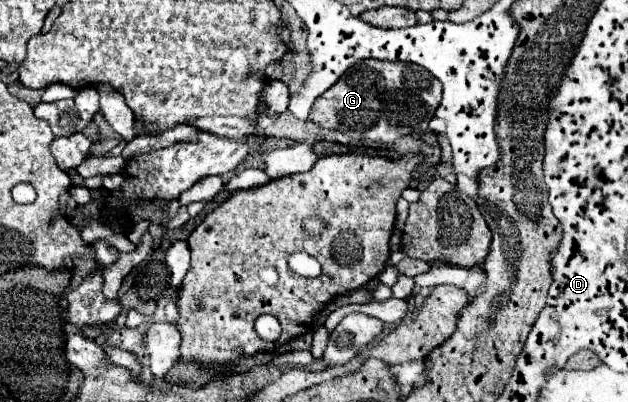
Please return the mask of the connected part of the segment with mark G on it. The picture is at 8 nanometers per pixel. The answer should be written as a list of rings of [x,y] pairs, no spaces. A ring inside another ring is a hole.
[[[360,60],[360,64],[354,64],[332,88],[316,98],[308,120],[320,128],[338,130],[354,140],[372,140],[382,144],[392,144],[406,134],[426,130],[442,100],[442,84],[428,70],[420,70],[416,64],[412,66],[420,78],[408,82],[408,78],[402,78],[406,68],[410,68],[408,62]]]

